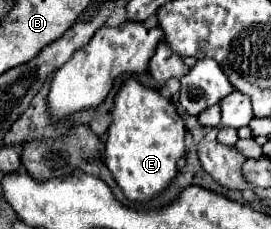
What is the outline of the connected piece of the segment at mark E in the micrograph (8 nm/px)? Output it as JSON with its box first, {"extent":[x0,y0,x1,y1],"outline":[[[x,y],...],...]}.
{"extent":[103,77,185,201],"outline":[[[129,77],[115,95],[111,117],[103,161],[113,179],[131,201],[147,201],[159,195],[175,177],[177,161],[185,155],[185,123],[175,105],[157,89]]]}

